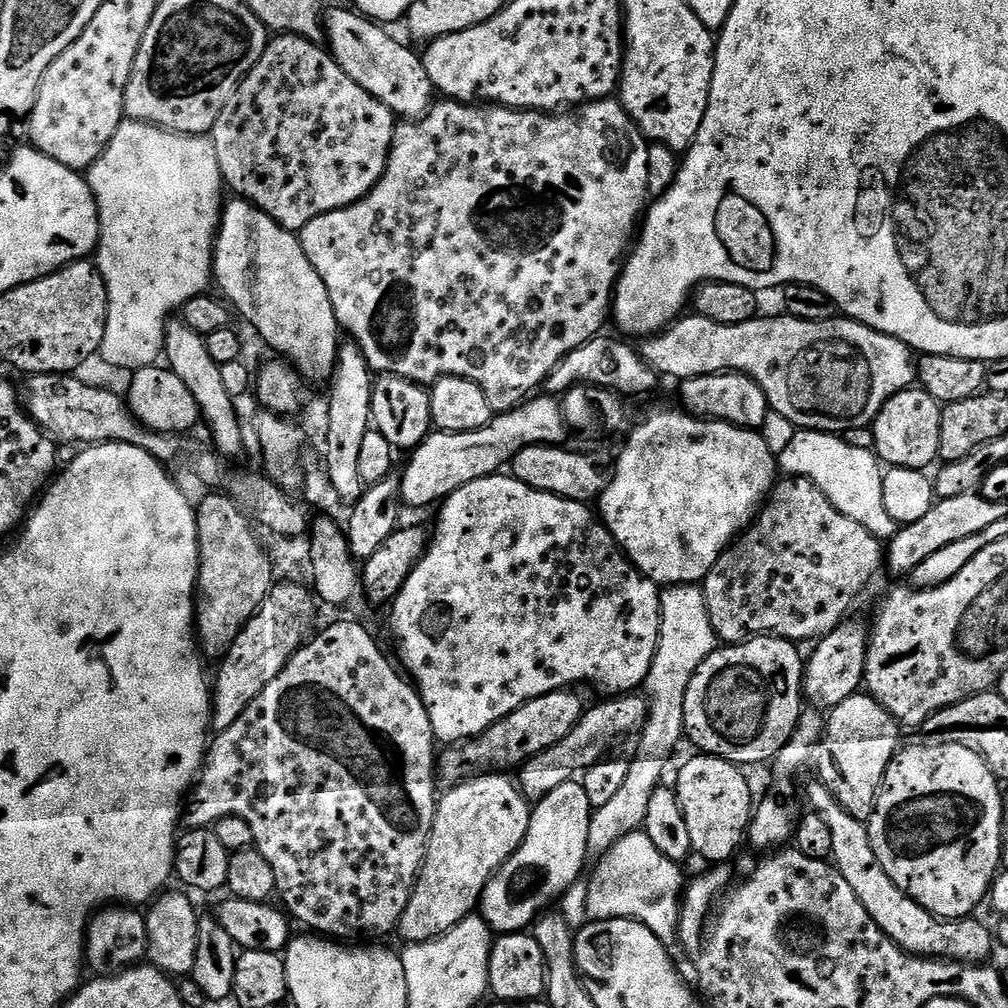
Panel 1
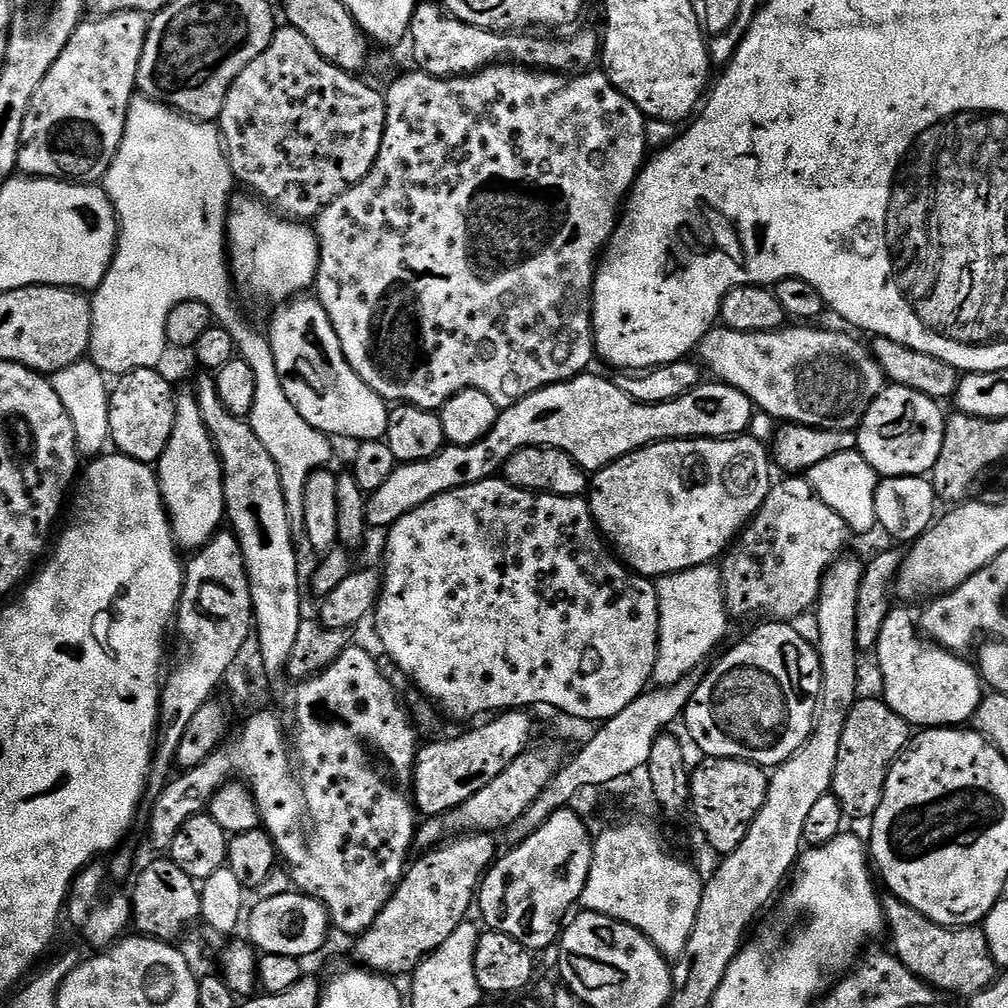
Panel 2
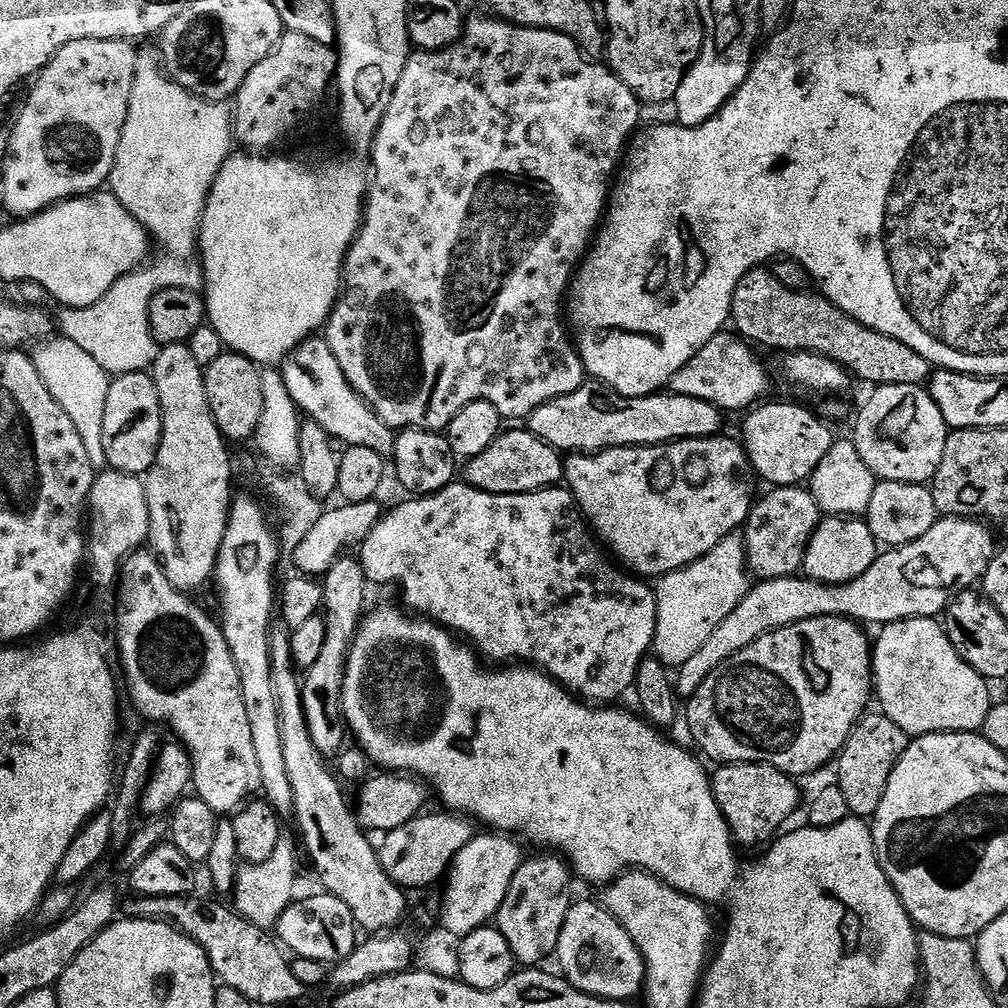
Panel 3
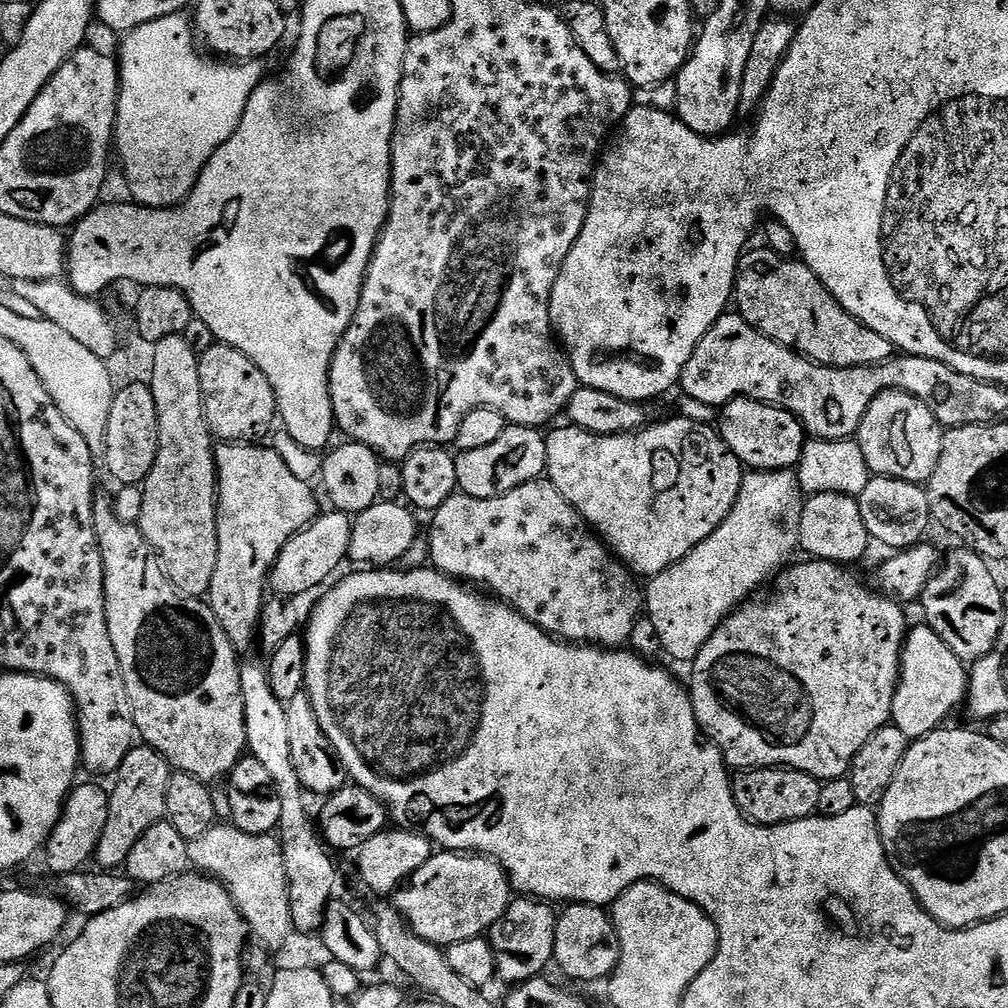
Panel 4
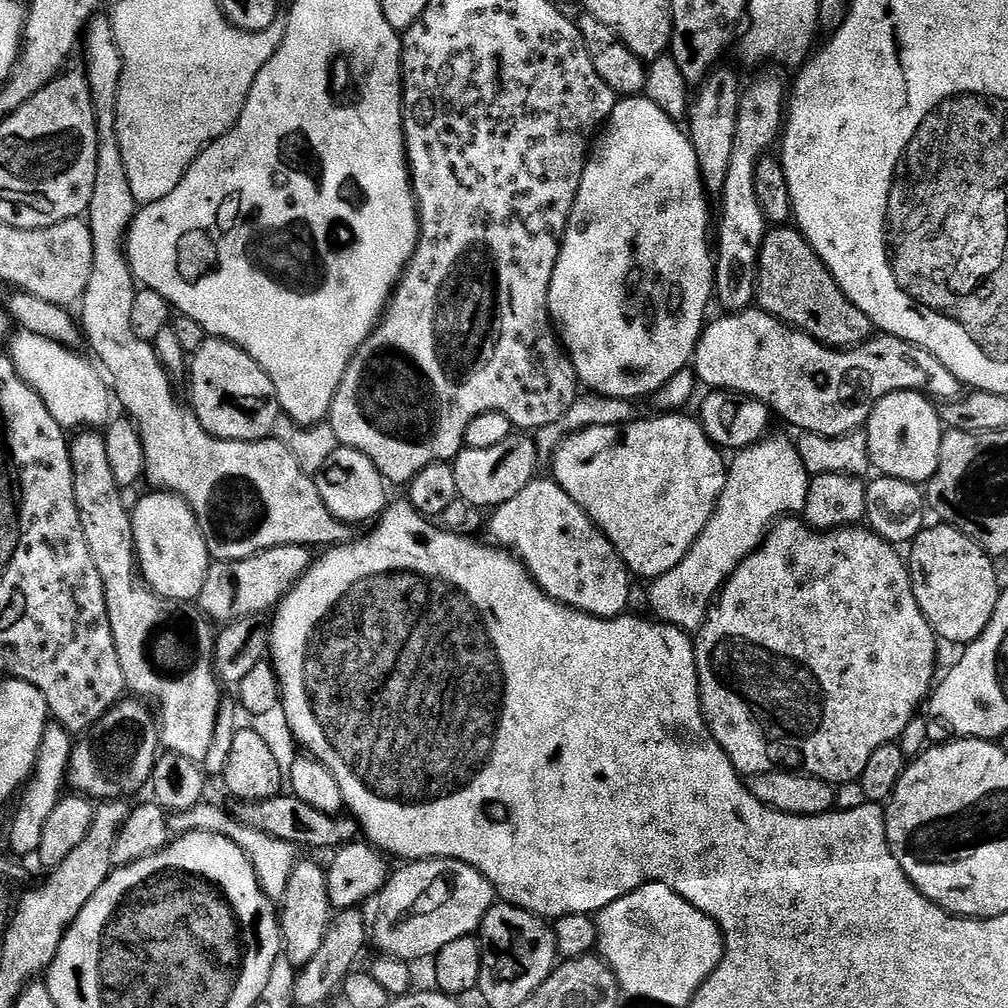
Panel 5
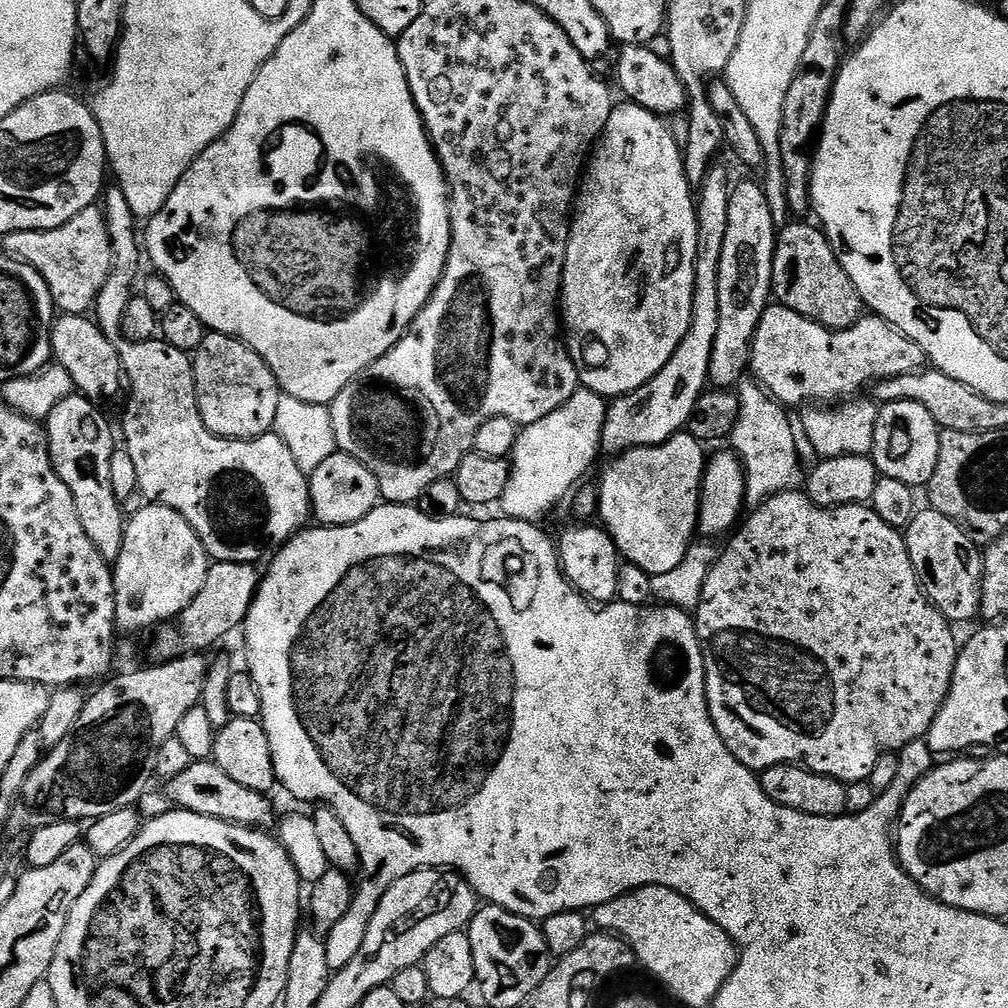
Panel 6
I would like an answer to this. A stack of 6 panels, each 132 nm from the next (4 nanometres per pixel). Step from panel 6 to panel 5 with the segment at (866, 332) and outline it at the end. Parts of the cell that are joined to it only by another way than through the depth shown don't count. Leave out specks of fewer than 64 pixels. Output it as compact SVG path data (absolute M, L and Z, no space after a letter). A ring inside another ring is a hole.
M753 306L743 312L733 312L731 314L721 315L721 320L716 320L705 327L700 341L696 344L696 355L694 357L694 371L697 381L701 385L705 384L705 389L719 390L721 392L741 392L744 396L752 396L755 400L761 400L765 406L773 413L776 412L788 424L800 428L801 433L813 432L819 436L846 436L850 432L863 429L867 425L870 414L874 410L874 406L878 402L882 402L882 398L886 398L886 394L894 394L895 392L923 392L925 396L936 402L951 402L959 400L962 395L962 385L960 379L953 372L946 370L946 366L942 366L942 362L938 362L938 358L934 358L934 354L930 354L924 348L914 346L910 342L906 342L902 338L894 338L883 334L873 335L872 339L867 340L865 344L857 344L855 348L830 348L827 344L820 344L814 338L810 338L804 332L799 332L796 328L792 328L789 324L783 324L778 318L774 318L770 314L761 312L759 307Z

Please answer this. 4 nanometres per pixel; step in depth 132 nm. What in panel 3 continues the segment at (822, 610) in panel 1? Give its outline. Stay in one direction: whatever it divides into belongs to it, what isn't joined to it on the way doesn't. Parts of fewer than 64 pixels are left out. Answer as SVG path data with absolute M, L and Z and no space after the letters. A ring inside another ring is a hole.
M804 486L773 487L764 497L757 499L742 525L744 557L749 573L760 580L773 580L795 576L803 569L804 551L813 529L822 519L820 507L811 491Z

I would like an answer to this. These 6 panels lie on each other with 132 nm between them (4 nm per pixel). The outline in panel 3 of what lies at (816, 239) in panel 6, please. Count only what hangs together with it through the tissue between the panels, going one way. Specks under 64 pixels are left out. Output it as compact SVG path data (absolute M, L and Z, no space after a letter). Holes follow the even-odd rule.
M763 267L752 269L738 282L732 295L730 320L733 325L736 323L735 331L743 339L761 349L763 349L762 347L777 348L780 354L813 352L819 356L825 356L838 362L838 366L845 368L849 377L856 379L857 376L858 379L872 384L871 386L881 384L923 385L934 371L933 365L929 364L926 358L922 358L922 354L918 354L918 350L910 350L910 346L906 346L906 342L898 342L898 338L862 326L862 322L850 318L850 314L846 314L841 308L834 306L834 302L830 302L823 294L817 294L812 290L795 292L790 290L790 286L782 286L782 282L778 282L778 278L774 278L774 274Z

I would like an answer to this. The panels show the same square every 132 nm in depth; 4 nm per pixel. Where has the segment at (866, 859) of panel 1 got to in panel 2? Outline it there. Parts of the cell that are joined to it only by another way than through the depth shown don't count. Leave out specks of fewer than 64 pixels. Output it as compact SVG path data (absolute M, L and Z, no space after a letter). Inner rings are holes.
M891 894L885 895L882 903L884 923L890 936L892 932L894 954L917 978L931 984L937 993L949 992L963 998L974 997L992 987L998 975L998 965L992 957L983 927L944 928Z

